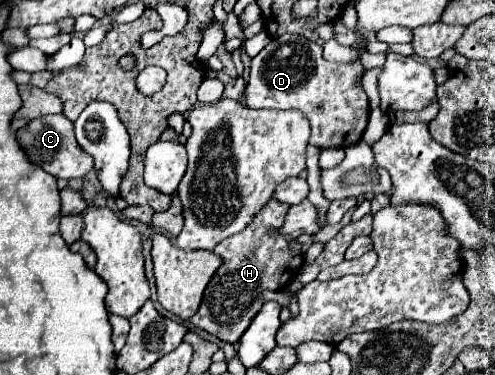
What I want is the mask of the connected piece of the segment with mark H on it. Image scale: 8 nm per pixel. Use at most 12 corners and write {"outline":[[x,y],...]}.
{"outline":[[269,200],[215,246],[223,264],[189,322],[237,344],[303,266],[301,244],[269,234],[287,204]]}

